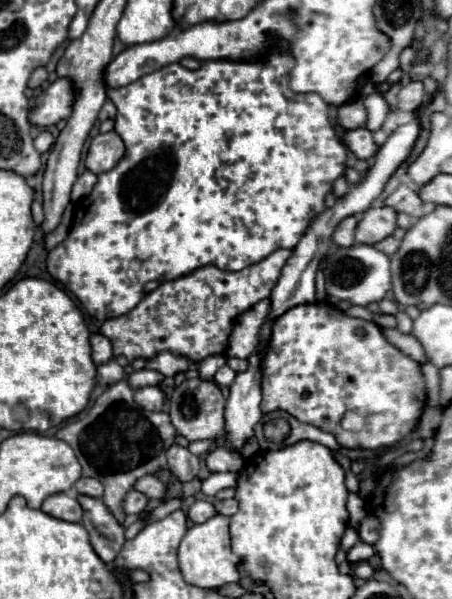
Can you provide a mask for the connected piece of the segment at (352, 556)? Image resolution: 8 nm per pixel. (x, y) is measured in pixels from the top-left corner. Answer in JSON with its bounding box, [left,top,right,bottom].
[346,542,375,565]

